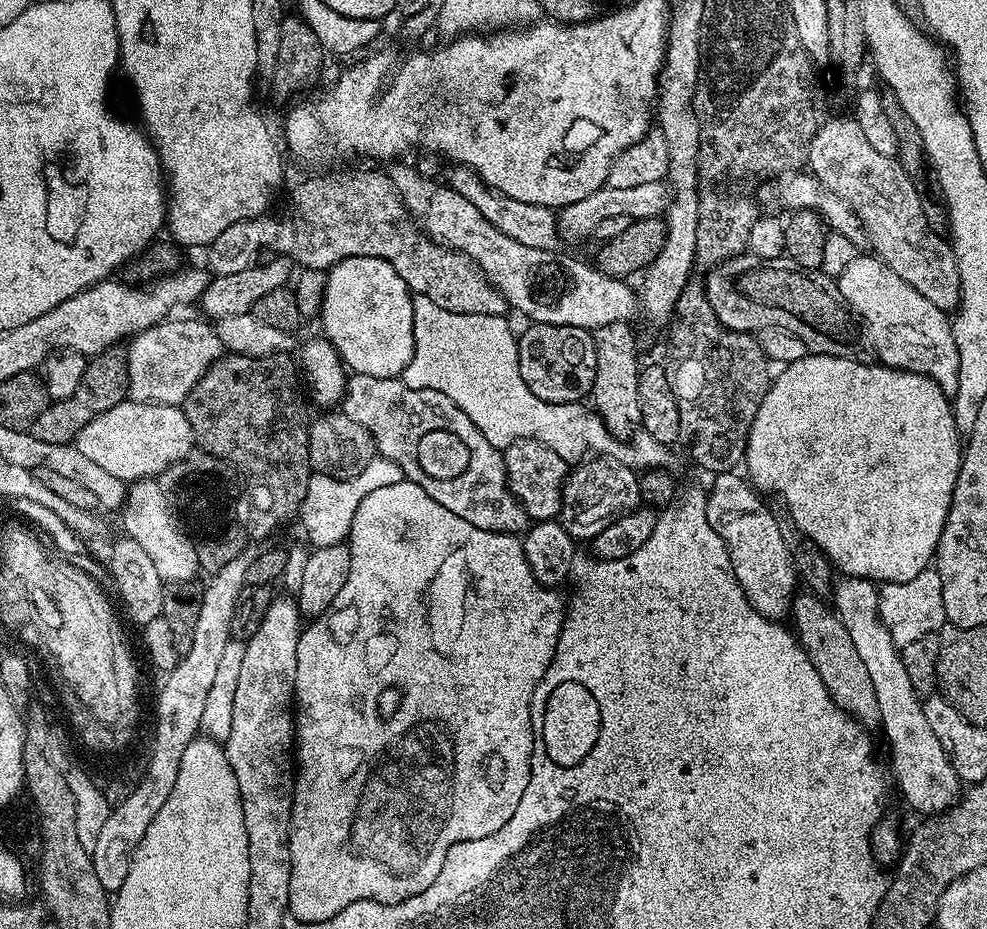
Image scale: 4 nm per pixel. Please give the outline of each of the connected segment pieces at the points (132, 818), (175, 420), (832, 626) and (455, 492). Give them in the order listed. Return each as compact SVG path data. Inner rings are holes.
M242 554L232 562L226 562L222 570L211 573L209 580L212 581L205 586L204 593L198 596L200 609L190 650L185 656L181 656L174 670L163 677L164 685L156 696L156 725L151 729L155 739L146 752L151 767L135 781L129 795L119 801L121 804L109 811L106 822L98 833L98 842L94 842L90 850L94 874L98 874L98 882L109 894L115 894L122 882L126 882L132 855L142 842L146 830L150 830L150 822L154 822L158 810L166 806L170 790L174 790L182 754L186 754L186 746L190 746L190 742L197 739L201 731L202 710L206 710L206 698L210 695L210 685L214 682L218 662L232 636L230 618L234 618L234 602L238 602L238 594L242 594L248 583L246 570L251 561L251 555Z
M125 402L82 426L74 443L78 451L102 466L102 470L114 474L114 478L131 482L159 477L172 463L186 458L193 451L194 437L183 407Z
M815 594L797 595L793 599L790 616L791 619L796 619L794 635L806 650L810 662L814 662L816 675L822 678L822 686L826 686L827 692L834 698L835 707L842 709L847 716L853 716L859 724L879 725L880 711L878 697L874 695L874 685L858 654L858 646L854 646L850 634L846 634L846 626L842 626L840 617Z
M370 374L349 375L344 388L342 411L346 418L358 422L372 436L376 451L392 464L401 468L403 475L412 480L434 502L442 502L446 510L466 518L474 526L491 532L523 534L528 531L530 521L526 510L508 489L508 471L504 465L504 452L490 442L484 435L438 390L414 390L406 386L403 379L370 378ZM434 430L446 430L454 434L466 449L466 470L449 480L435 480L427 476L418 466L418 442L424 434Z

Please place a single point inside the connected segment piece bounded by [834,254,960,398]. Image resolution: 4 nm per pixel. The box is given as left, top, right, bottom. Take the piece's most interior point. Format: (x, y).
(908, 332)

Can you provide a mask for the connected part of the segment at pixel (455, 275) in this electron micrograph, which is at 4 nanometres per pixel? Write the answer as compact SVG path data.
M356 168L353 172L336 172L333 176L316 176L293 190L292 201L281 216L272 215L255 216L234 222L234 226L226 226L226 230L222 230L222 234L218 234L218 238L207 245L207 271L213 277L238 274L250 267L250 257L261 250L279 254L304 268L317 270L327 270L346 258L382 258L390 262L398 274L402 274L402 282L406 282L409 292L430 298L430 302L434 302L434 306L442 306L442 310L450 310L454 314L491 316L504 316L509 311L504 295L489 282L472 260L461 252L455 252L453 248L447 248L445 244L437 244L420 231L416 221L404 209L404 203L400 201L392 184L391 175L384 173L383 176L368 168Z

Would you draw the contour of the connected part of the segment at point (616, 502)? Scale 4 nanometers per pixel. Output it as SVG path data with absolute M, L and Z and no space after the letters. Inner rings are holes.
M588 458L583 462L577 463L568 473L568 479L564 482L564 491L560 494L560 514L559 521L564 525L566 534L570 534L572 539L577 542L590 542L610 522L622 518L628 512L633 512L635 508L641 507L640 499L640 476L637 469L614 458Z

